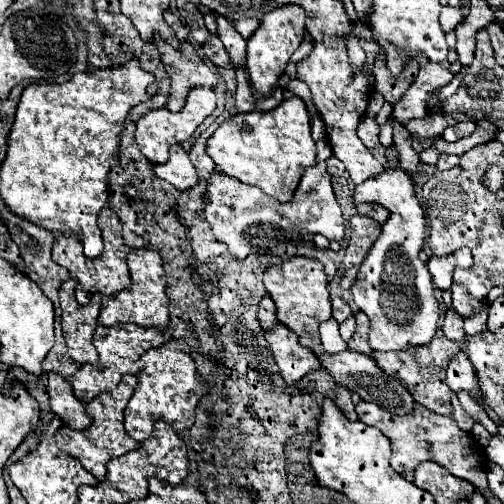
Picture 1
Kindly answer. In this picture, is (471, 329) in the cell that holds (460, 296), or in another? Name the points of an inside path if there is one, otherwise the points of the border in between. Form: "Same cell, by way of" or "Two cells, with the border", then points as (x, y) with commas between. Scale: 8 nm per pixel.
Two cells, with the border (461, 317), (467, 317), (468, 315), (475, 313), (477, 310), (483, 308), (484, 305)

